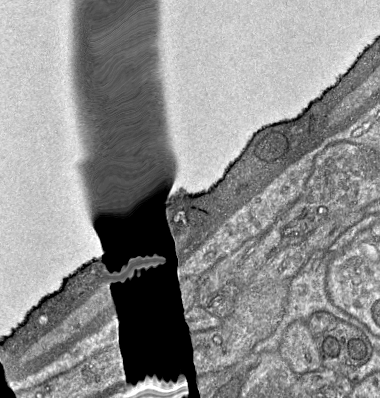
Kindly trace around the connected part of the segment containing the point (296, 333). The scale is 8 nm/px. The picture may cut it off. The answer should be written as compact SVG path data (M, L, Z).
M294 321L288 326L278 352L299 375L323 368L316 337L311 333L306 321Z

